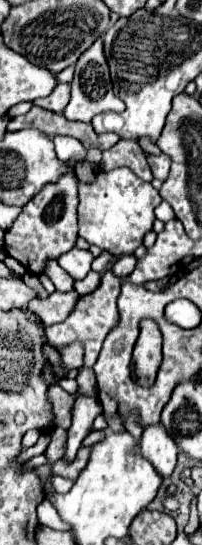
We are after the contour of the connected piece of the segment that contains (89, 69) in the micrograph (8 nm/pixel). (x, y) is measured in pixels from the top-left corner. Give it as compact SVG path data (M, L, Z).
M96 39L76 61L74 67L74 79L72 79L72 97L70 103L64 109L64 117L70 121L84 121L90 123L98 113L112 111L122 113L126 106L112 91L112 81L110 81L110 69L108 61L104 57L104 41Z

